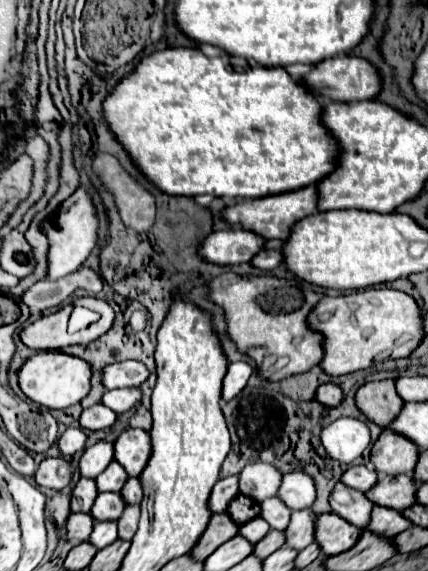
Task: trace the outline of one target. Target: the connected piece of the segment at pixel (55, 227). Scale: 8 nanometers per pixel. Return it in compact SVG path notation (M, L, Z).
M77 188L73 196L69 196L59 210L43 224L47 236L49 236L49 280L57 280L73 270L77 270L87 256L93 252L93 248L99 244L99 216L97 216L97 206L93 202L93 196L87 188Z

